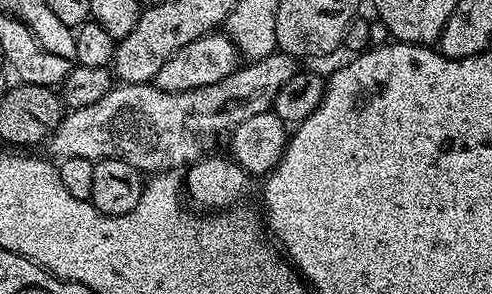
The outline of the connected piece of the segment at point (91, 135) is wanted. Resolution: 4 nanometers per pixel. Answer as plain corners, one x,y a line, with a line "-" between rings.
281,52
246,65
216,84
188,92
164,92
153,84
115,85
104,100
96,100
88,108
70,110
48,139
48,147
58,160
87,158
95,163
101,158
119,158
143,172
170,172
184,162
193,163
199,157
198,138
221,130
233,131
244,120
267,113
273,107
276,92
300,70
291,54

